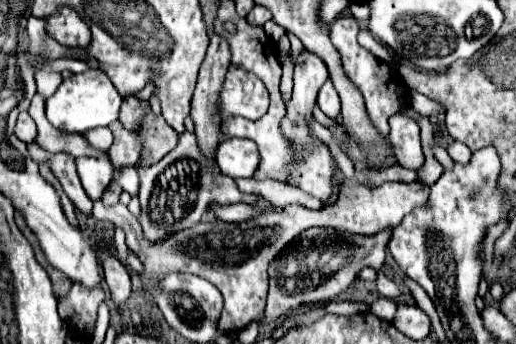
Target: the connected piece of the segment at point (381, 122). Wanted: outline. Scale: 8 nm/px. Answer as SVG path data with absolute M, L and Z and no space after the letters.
M339 17L333 21L333 25L329 25L329 37L341 55L341 65L343 65L345 75L361 91L361 95L365 99L365 109L367 109L367 115L369 115L369 121L373 123L373 127L383 137L387 137L387 133L389 133L387 131L389 129L387 119L395 113L409 109L407 87L405 87L405 83L403 83L403 79L395 67L391 67L385 61L379 61L373 53L369 53L367 49L363 49L357 43L357 31L359 31L359 23L353 17Z

